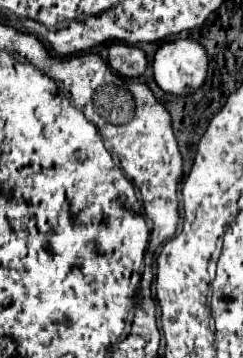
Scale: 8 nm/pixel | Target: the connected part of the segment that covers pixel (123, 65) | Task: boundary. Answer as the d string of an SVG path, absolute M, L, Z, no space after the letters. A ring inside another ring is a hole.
M112 43L108 47L108 67L110 71L124 75L124 77L138 77L144 73L148 61L142 49L122 45L122 43Z

